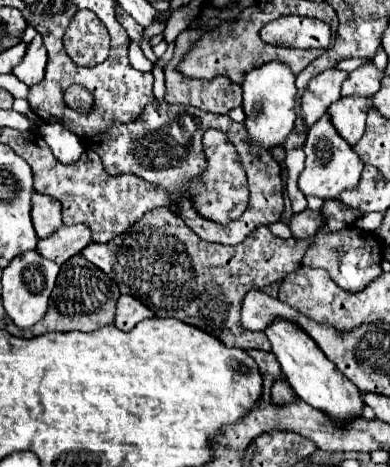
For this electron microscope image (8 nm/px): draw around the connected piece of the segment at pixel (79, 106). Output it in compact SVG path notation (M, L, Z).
M70 86L64 96L66 96L66 104L76 110L88 110L92 104L92 94L82 86Z

